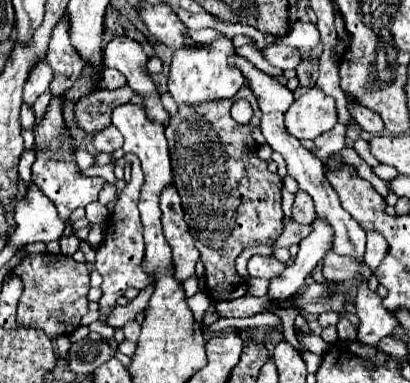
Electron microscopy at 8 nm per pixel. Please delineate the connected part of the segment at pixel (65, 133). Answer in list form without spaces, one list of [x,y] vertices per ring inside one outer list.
[[[54,95],[48,109],[46,109],[46,115],[42,117],[42,121],[36,121],[32,127],[34,137],[36,137],[36,143],[34,143],[36,161],[32,163],[32,181],[56,205],[60,219],[66,221],[74,209],[84,207],[90,201],[96,201],[98,193],[106,181],[102,177],[86,177],[78,169],[78,165],[74,161],[74,153],[78,151],[78,145],[74,145],[70,131],[64,123],[64,117],[62,117],[64,101],[62,101],[62,97],[64,95]]]

